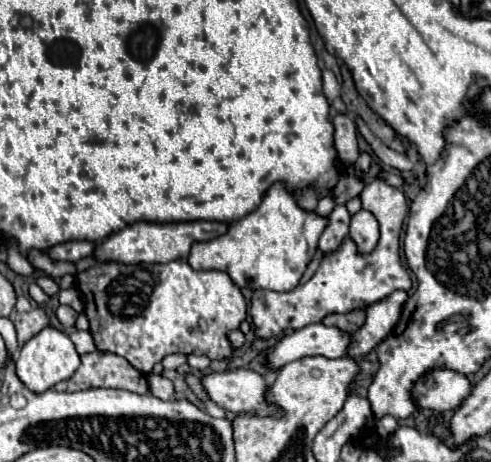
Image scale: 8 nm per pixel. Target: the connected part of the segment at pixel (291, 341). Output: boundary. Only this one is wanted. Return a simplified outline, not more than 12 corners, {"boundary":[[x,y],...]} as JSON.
{"boundary":[[308,325],[282,337],[266,355],[268,369],[304,357],[338,359],[350,335]]}

